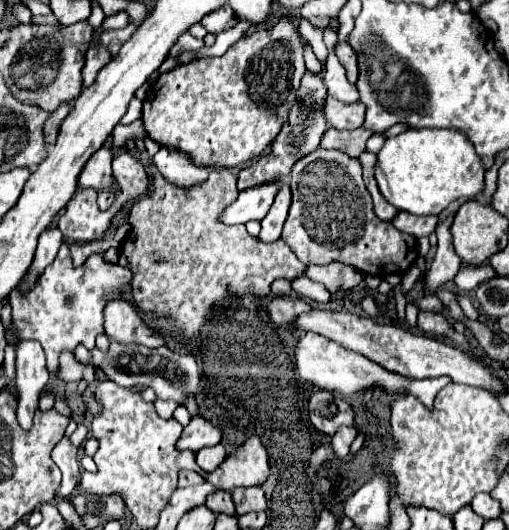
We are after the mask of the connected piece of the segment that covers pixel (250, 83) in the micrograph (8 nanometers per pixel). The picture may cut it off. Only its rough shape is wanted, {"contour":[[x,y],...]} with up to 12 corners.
{"contour":[[291,18],[161,74],[145,132],[209,168],[271,144],[307,72]]}

